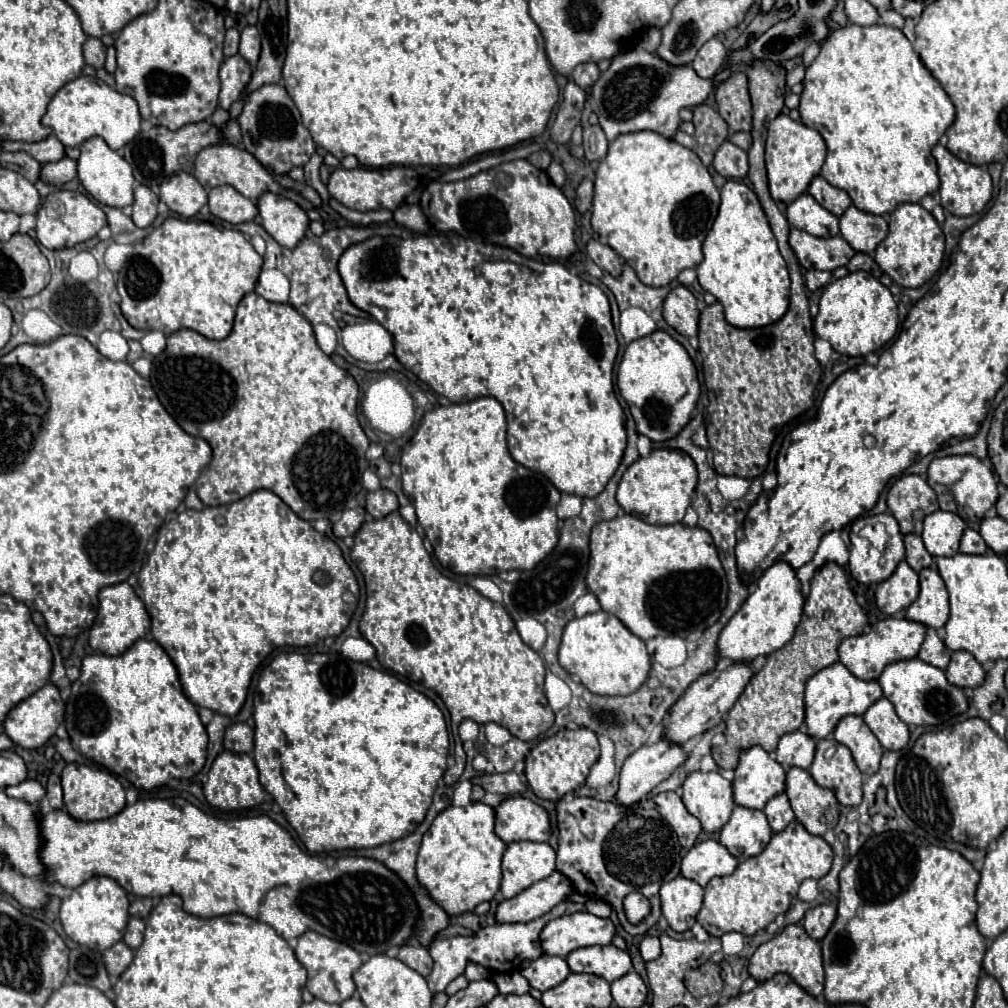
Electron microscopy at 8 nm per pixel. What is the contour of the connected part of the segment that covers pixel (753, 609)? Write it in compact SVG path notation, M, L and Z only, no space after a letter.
M788 562L772 564L754 584L742 608L724 626L718 638L720 648L718 654L722 658L732 658L734 662L740 660L750 662L758 656L768 656L776 652L778 648L782 648L786 642L792 640L792 634L802 616L802 608L804 608L804 594L796 570Z

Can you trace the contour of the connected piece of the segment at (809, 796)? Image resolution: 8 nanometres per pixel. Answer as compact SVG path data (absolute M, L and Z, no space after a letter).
M804 768L788 770L786 794L790 798L798 822L802 822L810 834L824 836L828 828L838 824L840 804L834 792L818 786L808 770Z

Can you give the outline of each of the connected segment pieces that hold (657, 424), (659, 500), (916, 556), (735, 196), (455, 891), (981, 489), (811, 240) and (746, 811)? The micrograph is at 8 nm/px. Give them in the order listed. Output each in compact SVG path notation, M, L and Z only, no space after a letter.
M656 330L644 338L628 344L618 366L618 390L628 402L640 434L652 442L670 440L690 422L692 410L700 396L700 382L692 358L686 348L676 342L668 332Z
M652 450L646 458L636 460L622 476L616 492L618 504L650 524L676 524L682 522L686 508L692 502L692 494L698 482L694 460L678 450Z
M906 534L904 536L904 544L906 544L906 562L916 570L920 572L922 568L928 568L932 566L934 558L932 554L926 550L922 538L918 534Z
M728 180L722 190L720 190L720 210L718 216L712 224L712 230L708 232L702 252L704 252L704 260L702 264L696 268L698 272L698 282L700 286L714 294L718 298L718 302L724 306L726 312L726 320L736 326L736 328L760 328L760 326L768 326L774 324L776 320L780 320L788 308L790 302L790 278L788 278L788 268L786 262L776 246L776 238L770 230L770 224L766 220L766 214L758 202L758 196L742 182L738 180Z
M470 802L468 808L448 806L442 810L422 838L416 874L430 896L450 914L472 912L480 902L490 902L502 882L502 854L506 844L494 834L494 808Z
M972 454L946 456L946 458L932 460L932 464L928 468L928 484L938 494L940 508L962 516L962 520L966 520L966 522L982 520L984 514L998 500L998 482L996 482L992 470L980 458L976 458Z
M798 228L790 230L790 246L806 270L818 268L832 272L838 266L846 266L854 256L852 246L842 236L818 238Z
M736 806L730 820L720 832L720 842L738 858L758 856L770 842L772 830L762 810Z

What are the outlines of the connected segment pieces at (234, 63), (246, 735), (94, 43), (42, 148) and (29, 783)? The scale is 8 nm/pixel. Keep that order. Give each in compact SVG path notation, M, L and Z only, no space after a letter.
M234 54L222 62L220 66L220 106L222 108L228 110L230 104L242 96L246 84L250 82L250 76L252 76L252 68L240 54Z
M232 724L224 736L224 748L230 752L250 754L254 748L254 730L248 724Z
M88 38L84 44L84 58L86 64L94 66L94 68L102 68L104 60L106 60L106 46L102 44L100 38Z
M50 134L46 140L42 142L34 142L34 144L28 144L24 146L24 150L28 150L38 162L42 164L48 164L48 162L58 162L66 156L64 152L64 144L54 136Z
M24 780L22 784L16 786L6 786L4 792L12 798L20 798L20 800L28 800L28 802L40 802L46 794L46 790L42 788L40 782L36 780Z

